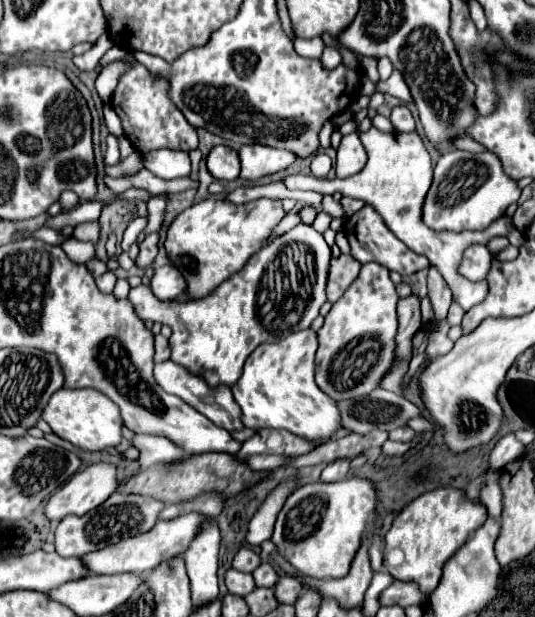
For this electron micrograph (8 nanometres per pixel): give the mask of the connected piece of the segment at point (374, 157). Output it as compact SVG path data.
M370 127L366 133L358 133L358 137L360 137L364 149L368 151L368 163L358 174L345 179L316 179L312 175L294 173L294 175L284 177L282 183L288 189L312 189L312 191L318 191L324 195L332 195L334 191L338 191L346 197L360 199L366 205L372 205L376 209L376 213L380 213L380 217L384 219L388 229L402 243L406 243L408 249L428 257L428 261L432 265L436 265L436 269L442 273L444 281L450 285L450 291L456 297L456 303L464 311L468 311L470 307L480 303L488 293L488 283L486 281L472 283L466 277L460 277L458 265L460 265L464 250L470 243L487 244L492 237L507 236L511 230L515 229L512 217L505 215L483 231L464 231L464 233L432 231L422 221L422 203L424 203L424 197L432 183L432 161L430 161L430 153L424 147L422 137L416 131L384 133L376 127Z

